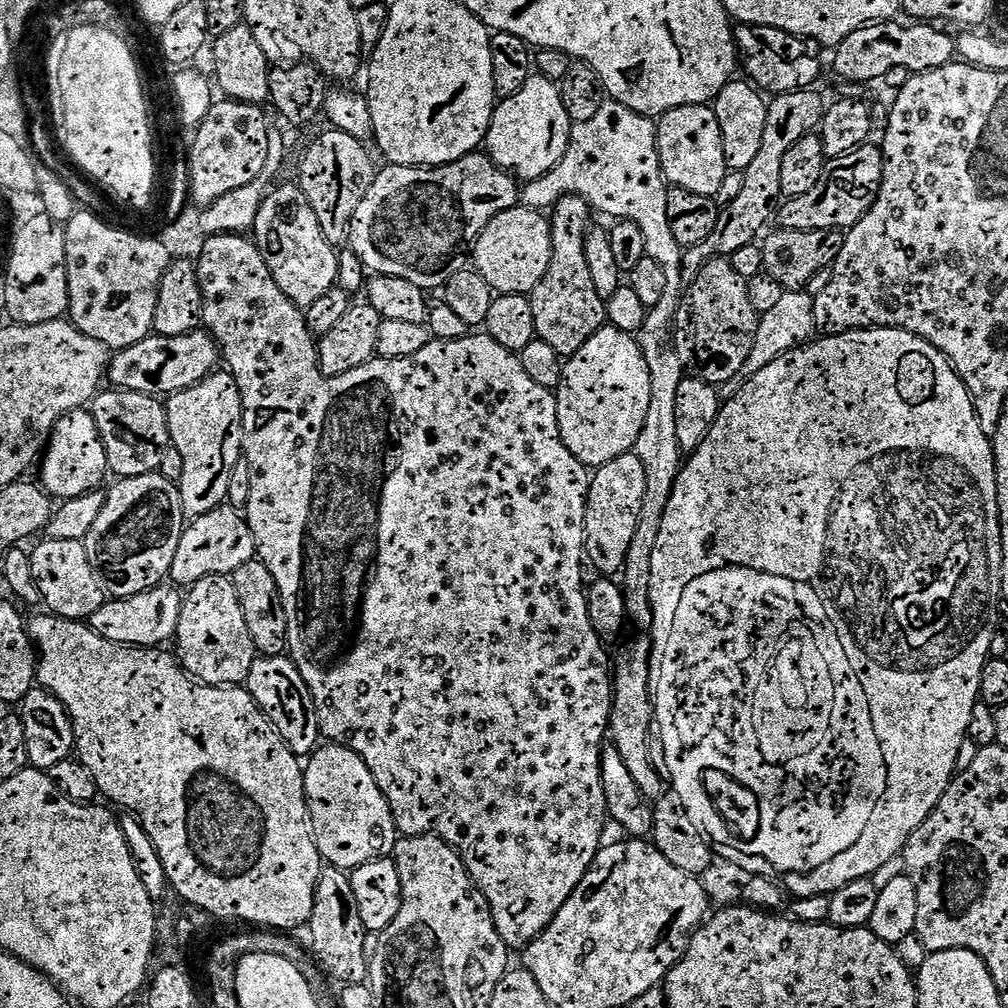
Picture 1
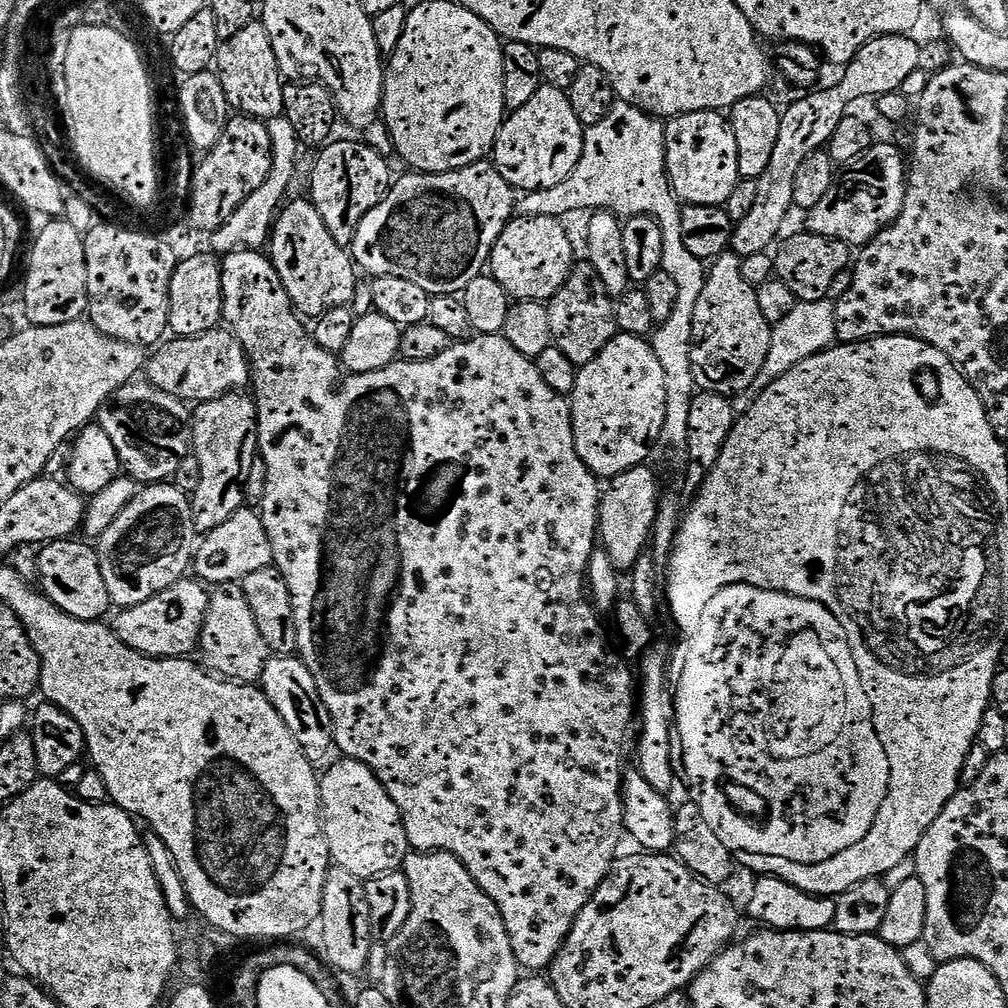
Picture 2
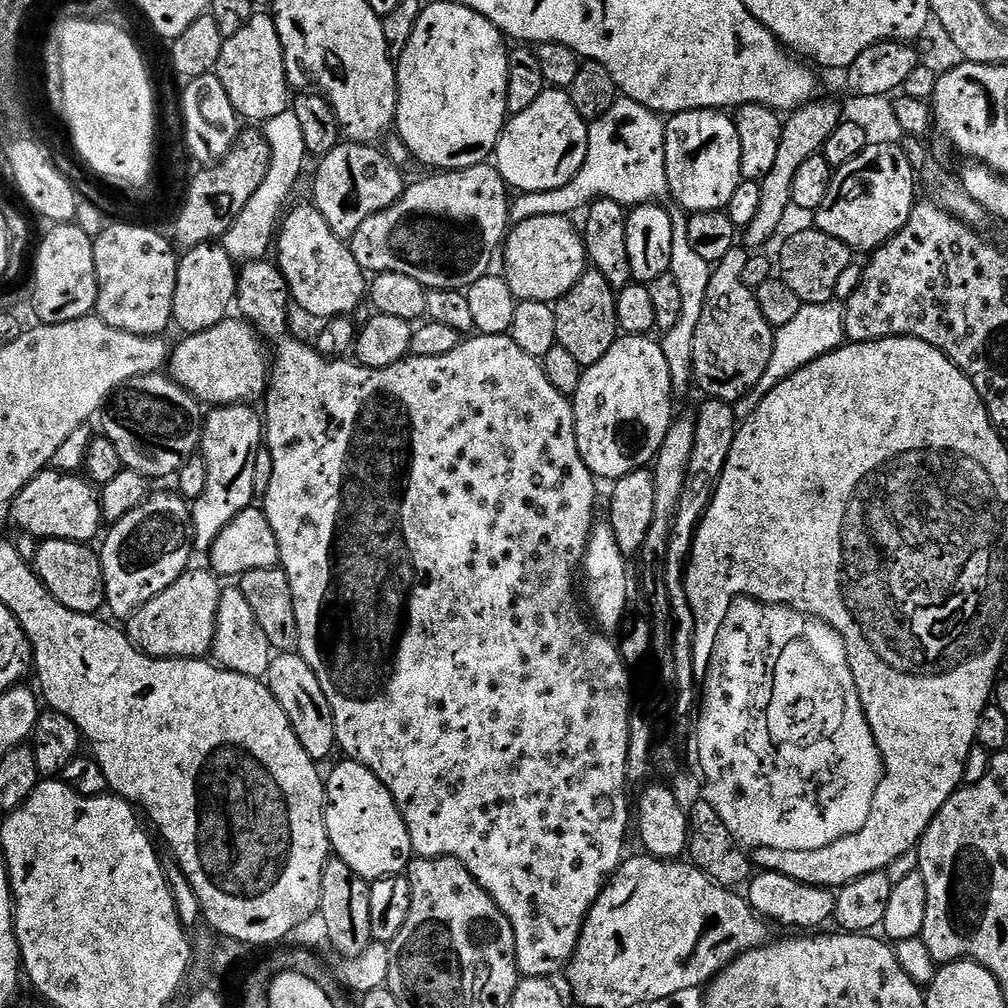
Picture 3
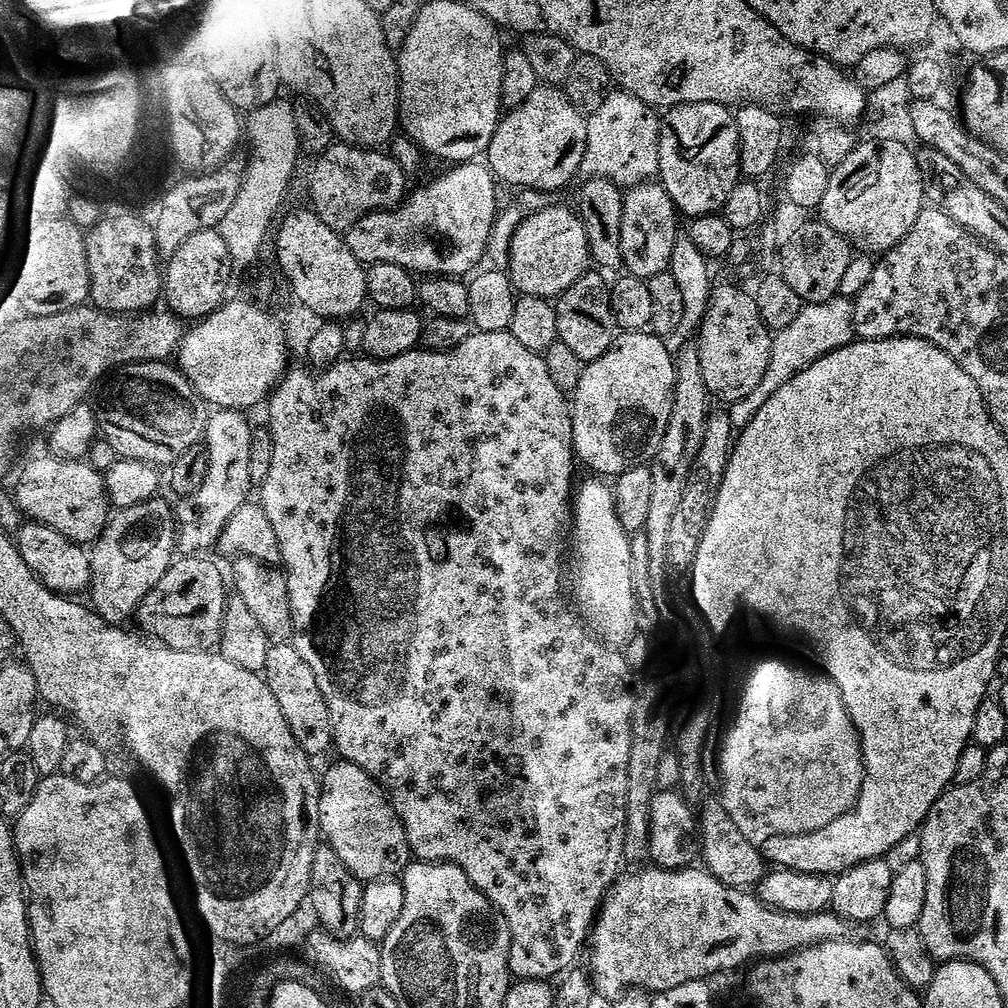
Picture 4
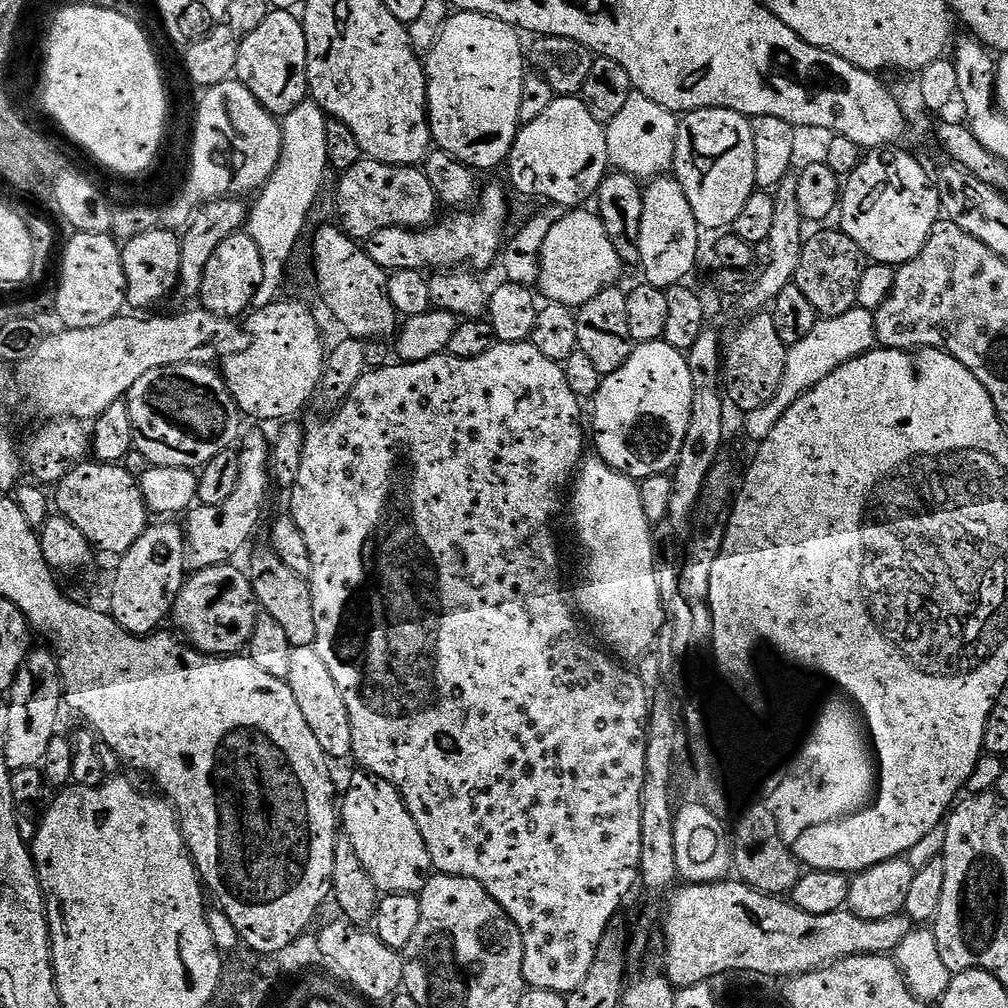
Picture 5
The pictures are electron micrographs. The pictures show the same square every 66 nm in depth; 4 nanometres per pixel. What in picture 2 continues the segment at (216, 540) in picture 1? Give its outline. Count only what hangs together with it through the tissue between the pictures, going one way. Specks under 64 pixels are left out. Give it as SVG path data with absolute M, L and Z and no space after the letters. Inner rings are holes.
M244 506L237 507L234 514L230 514L221 522L217 528L211 528L203 537L204 541L200 544L200 549L196 552L196 564L194 560L194 572L201 581L207 582L212 586L231 584L243 581L246 574L252 574L258 570L269 567L272 564L272 547L270 540L264 530L264 524L260 520L259 511L252 512Z

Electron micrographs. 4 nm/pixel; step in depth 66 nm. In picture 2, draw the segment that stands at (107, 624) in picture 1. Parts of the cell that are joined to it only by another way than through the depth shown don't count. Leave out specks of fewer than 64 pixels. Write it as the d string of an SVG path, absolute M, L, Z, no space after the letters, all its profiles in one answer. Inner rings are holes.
M181 578L166 590L146 598L146 602L119 609L111 617L110 627L123 644L138 650L143 656L161 658L188 658L199 643L209 593L199 579ZM204 588L205 592L204 592ZM113 619L113 620L112 620Z

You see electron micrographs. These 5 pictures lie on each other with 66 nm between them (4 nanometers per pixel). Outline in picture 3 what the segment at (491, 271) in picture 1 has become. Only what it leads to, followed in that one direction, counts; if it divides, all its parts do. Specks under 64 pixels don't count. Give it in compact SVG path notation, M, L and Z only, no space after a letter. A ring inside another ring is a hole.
M565 216L530 217L517 223L504 244L504 281L517 301L542 300L555 302L572 285L580 281L586 271L586 253L581 233Z

